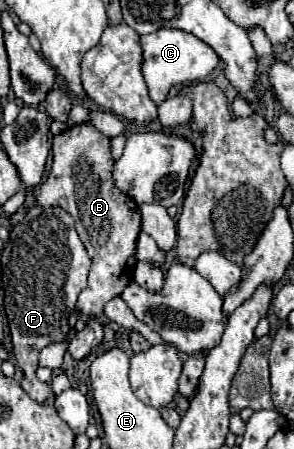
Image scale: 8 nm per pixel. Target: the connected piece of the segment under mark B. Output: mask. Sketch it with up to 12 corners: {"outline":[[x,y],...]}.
{"outline":[[89,122],[53,136],[39,206],[93,260],[77,308],[99,318],[133,280],[141,214]]}

